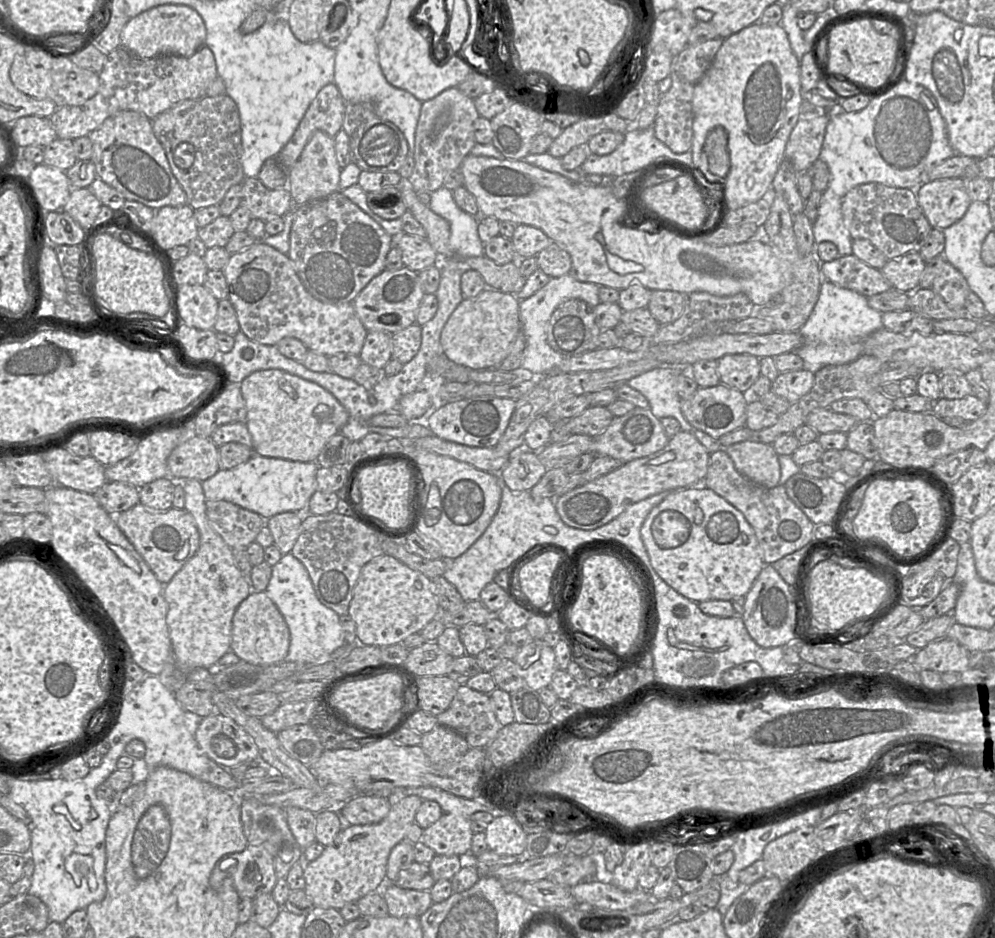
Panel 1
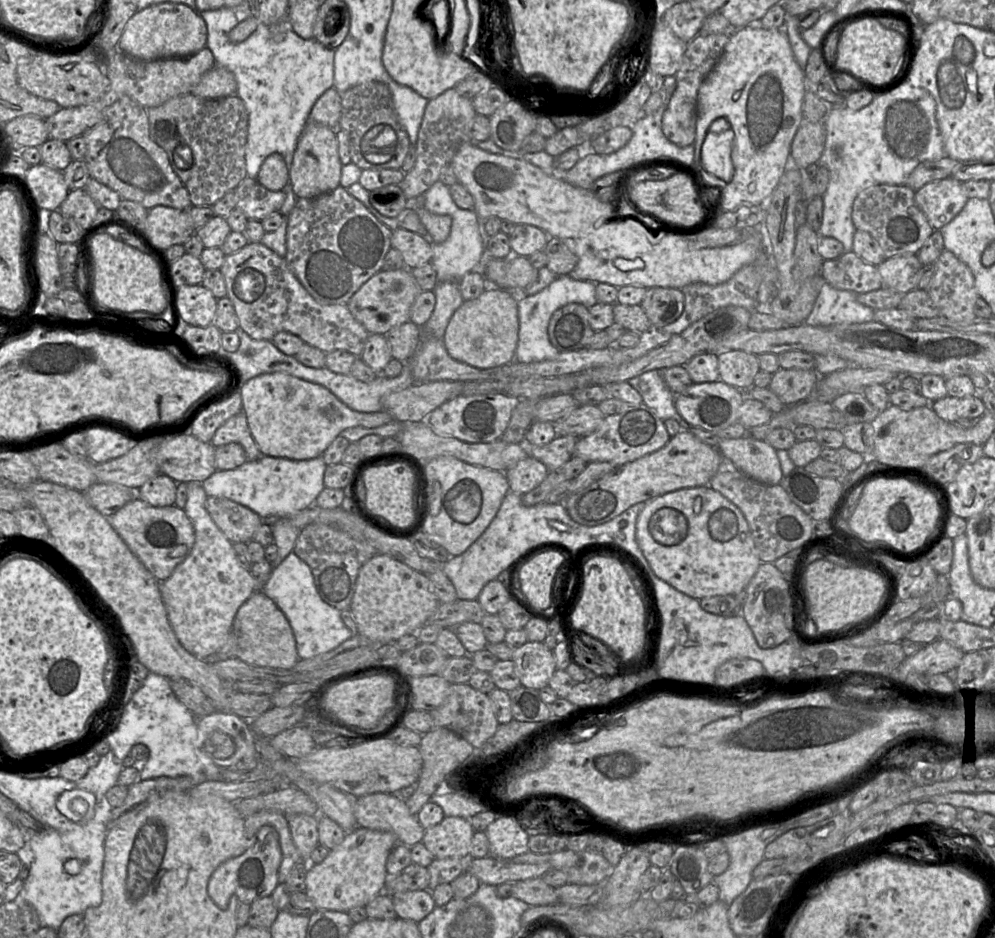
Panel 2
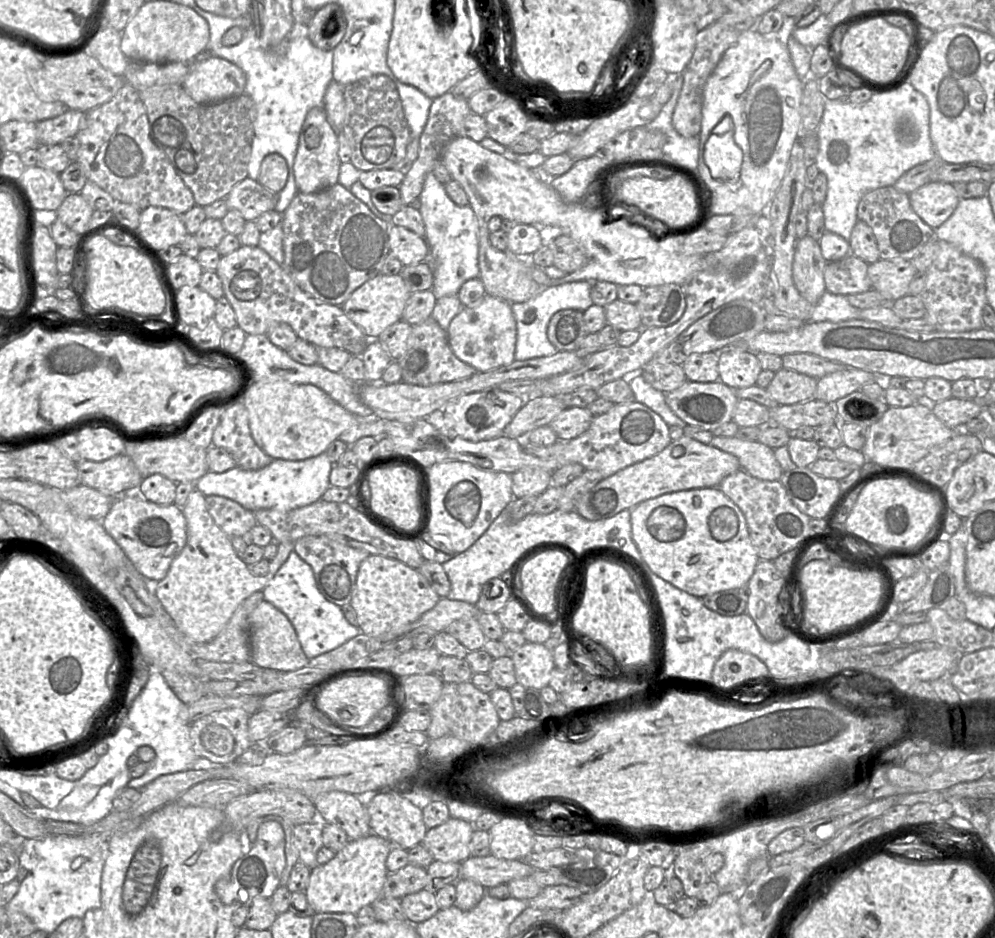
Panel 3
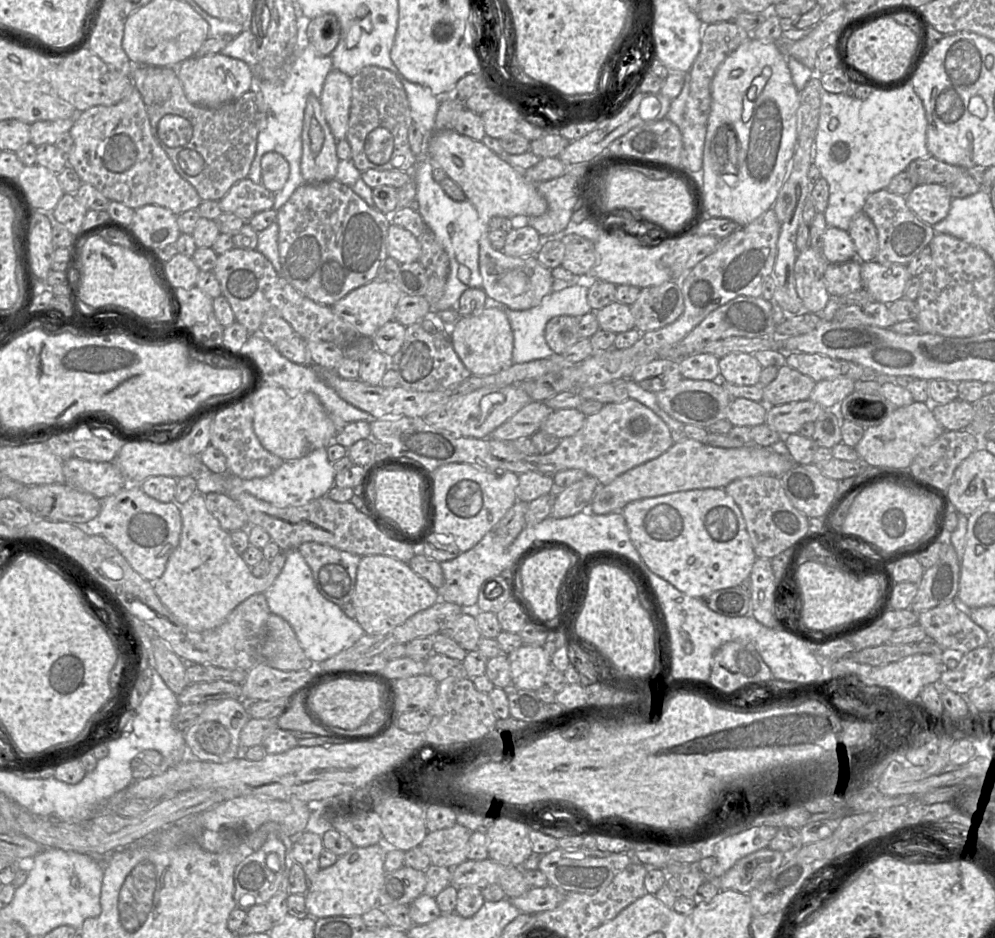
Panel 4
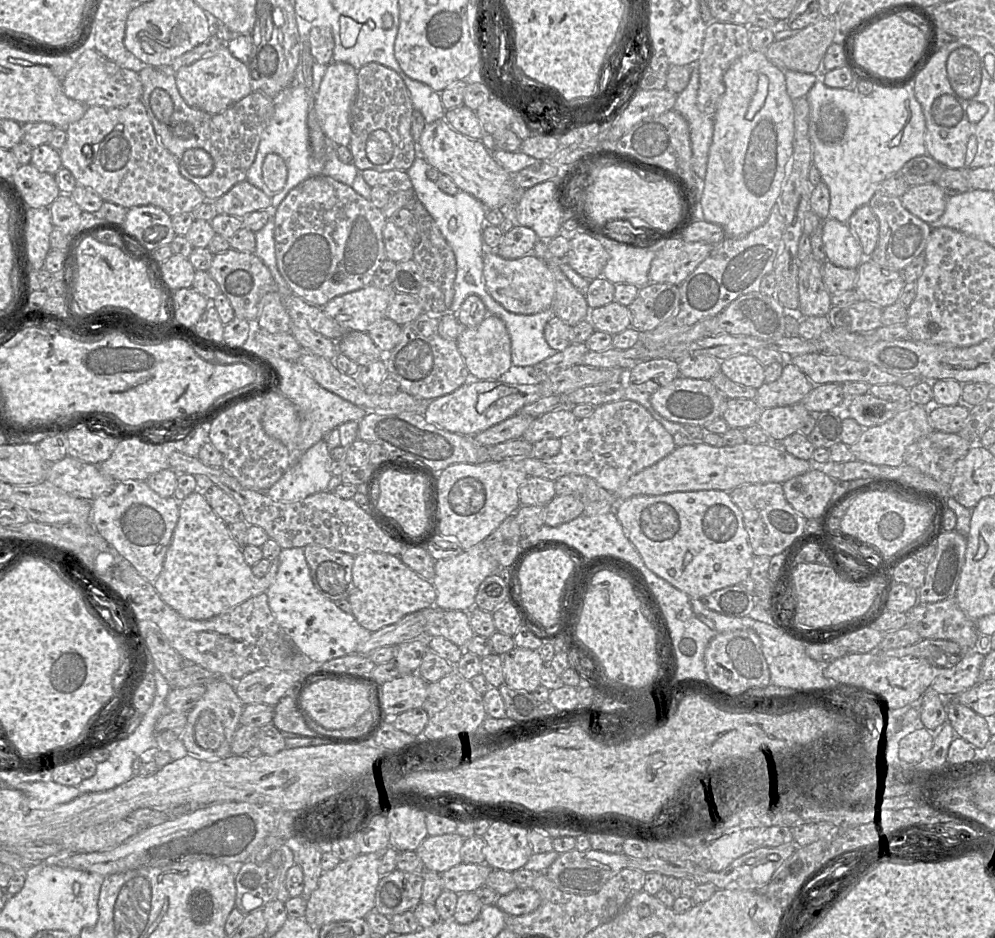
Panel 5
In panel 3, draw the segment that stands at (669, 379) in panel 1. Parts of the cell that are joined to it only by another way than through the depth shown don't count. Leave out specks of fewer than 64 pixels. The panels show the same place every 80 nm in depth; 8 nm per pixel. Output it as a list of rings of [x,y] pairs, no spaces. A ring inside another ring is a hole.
[[[640,373],[629,377],[629,384],[637,402],[640,402],[659,414],[668,426],[685,427],[687,424],[667,405],[666,393],[647,383]]]

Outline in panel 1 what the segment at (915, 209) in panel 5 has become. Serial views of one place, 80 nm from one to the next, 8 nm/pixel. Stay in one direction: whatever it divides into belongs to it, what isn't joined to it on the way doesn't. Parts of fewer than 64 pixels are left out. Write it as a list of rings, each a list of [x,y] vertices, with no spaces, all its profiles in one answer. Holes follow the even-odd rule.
[[[963,178],[925,182],[915,191],[918,204],[931,227],[939,230],[959,221],[971,204],[967,182]]]

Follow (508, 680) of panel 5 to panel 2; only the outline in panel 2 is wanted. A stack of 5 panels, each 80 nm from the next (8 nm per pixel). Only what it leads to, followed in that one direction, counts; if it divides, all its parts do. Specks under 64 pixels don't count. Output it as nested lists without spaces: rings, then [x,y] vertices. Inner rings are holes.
[[[528,641],[514,649],[512,661],[521,685],[530,689],[546,687],[556,671],[553,650],[543,642]]]

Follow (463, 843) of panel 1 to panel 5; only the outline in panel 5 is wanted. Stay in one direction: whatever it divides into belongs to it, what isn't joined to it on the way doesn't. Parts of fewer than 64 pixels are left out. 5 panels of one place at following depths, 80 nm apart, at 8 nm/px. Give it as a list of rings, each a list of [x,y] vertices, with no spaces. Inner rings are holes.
[[[458,833],[429,836],[416,849],[426,871],[443,873],[463,863],[461,849],[464,838]]]

